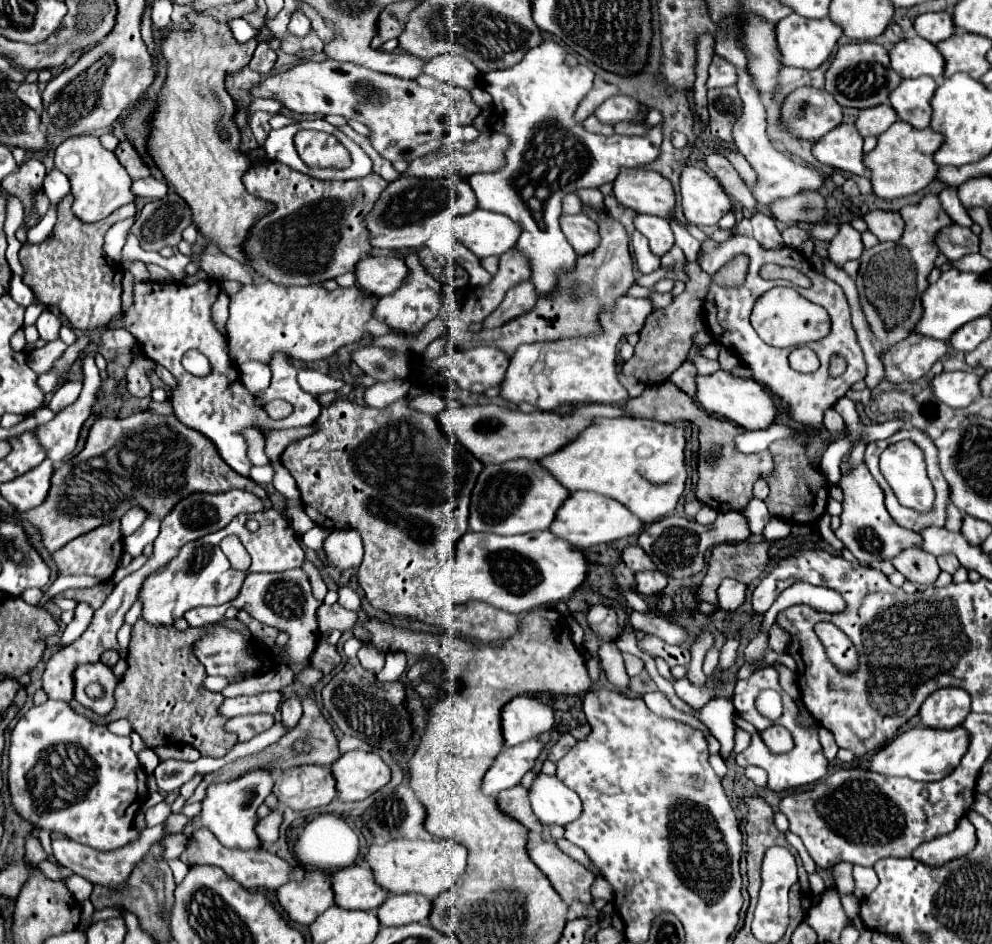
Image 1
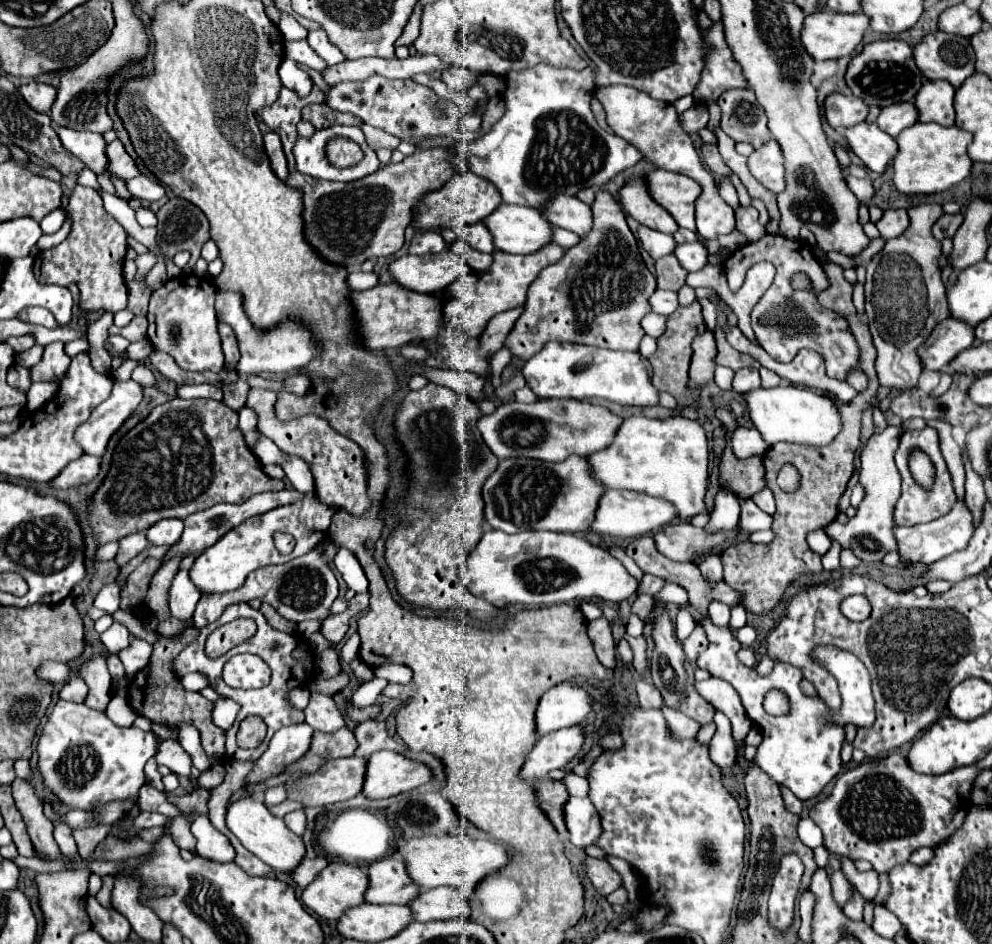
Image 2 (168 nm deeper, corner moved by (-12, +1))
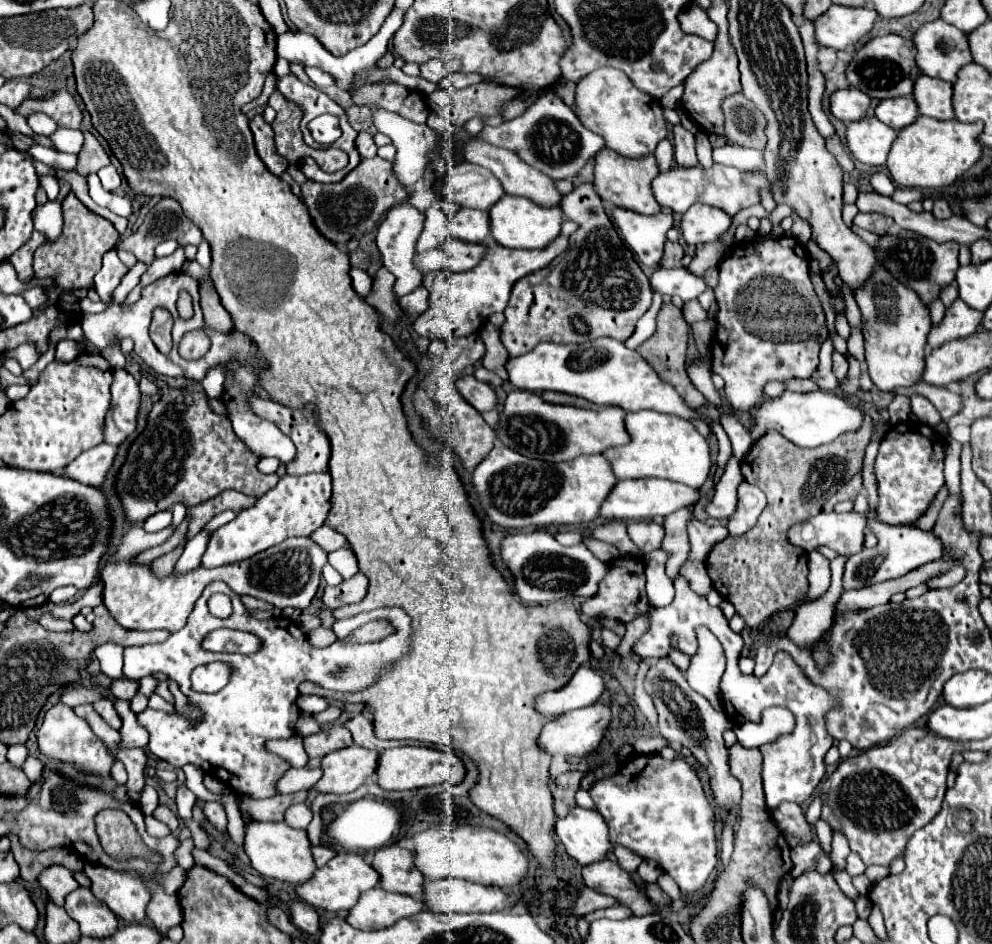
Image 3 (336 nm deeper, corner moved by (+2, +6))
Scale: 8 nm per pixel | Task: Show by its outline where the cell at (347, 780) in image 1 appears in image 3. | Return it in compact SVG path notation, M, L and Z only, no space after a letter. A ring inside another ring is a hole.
M402 746L402 748L382 750L374 774L376 774L376 784L384 790L414 790L432 784L458 784L464 778L464 766L454 752Z

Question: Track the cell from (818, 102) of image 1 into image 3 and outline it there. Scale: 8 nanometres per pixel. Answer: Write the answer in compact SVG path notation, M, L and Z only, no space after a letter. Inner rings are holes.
M844 88L830 94L830 114L842 120L844 124L854 122L860 116L864 116L868 106L870 106L870 98L860 94L860 90Z

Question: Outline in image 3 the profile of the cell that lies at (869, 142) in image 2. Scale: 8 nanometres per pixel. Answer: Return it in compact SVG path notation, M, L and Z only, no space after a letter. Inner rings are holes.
M860 118L846 126L846 146L862 164L882 166L896 140L896 130L882 124L878 118Z

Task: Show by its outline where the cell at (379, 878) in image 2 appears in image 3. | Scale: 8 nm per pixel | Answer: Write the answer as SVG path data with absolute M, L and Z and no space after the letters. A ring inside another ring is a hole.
M396 844L382 846L380 850L376 850L372 866L380 874L382 890L420 898L424 878L418 870L414 870L414 856L410 850L398 848Z

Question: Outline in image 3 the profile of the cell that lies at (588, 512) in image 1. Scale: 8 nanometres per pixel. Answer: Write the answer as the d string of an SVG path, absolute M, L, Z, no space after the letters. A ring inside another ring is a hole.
M642 478L642 480L622 480L616 482L610 494L604 498L600 506L600 516L608 520L650 520L656 516L668 516L688 504L696 504L700 498L698 490L688 490L684 484L668 482L668 480L658 480L658 478Z

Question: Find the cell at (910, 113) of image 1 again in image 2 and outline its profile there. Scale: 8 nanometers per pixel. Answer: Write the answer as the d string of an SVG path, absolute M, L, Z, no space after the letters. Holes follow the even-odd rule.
M926 79L916 95L916 107L920 111L920 121L954 125L954 93L956 89L946 81Z

